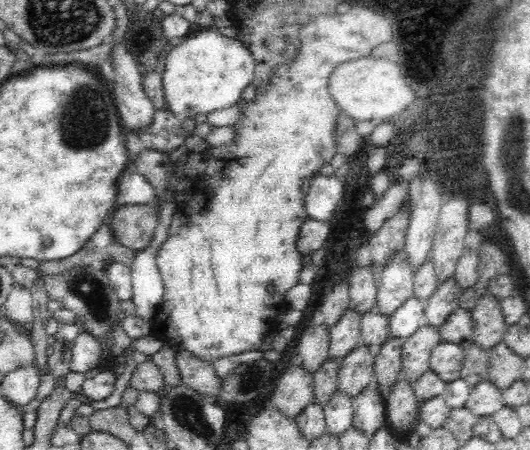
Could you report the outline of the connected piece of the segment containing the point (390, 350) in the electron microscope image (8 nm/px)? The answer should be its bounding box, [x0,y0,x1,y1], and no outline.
[374,337,402,398]

